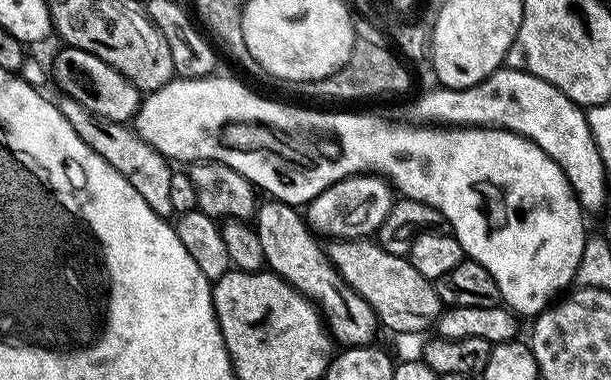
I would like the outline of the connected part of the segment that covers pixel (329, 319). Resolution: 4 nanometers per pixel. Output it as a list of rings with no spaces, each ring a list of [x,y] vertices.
[[[271,198],[265,201],[257,207],[254,217],[265,265],[316,305],[333,341],[341,340],[344,346],[371,345],[378,329],[374,310],[340,277],[322,244],[320,248],[321,241],[309,228],[307,219],[301,213],[299,216],[291,204]]]

